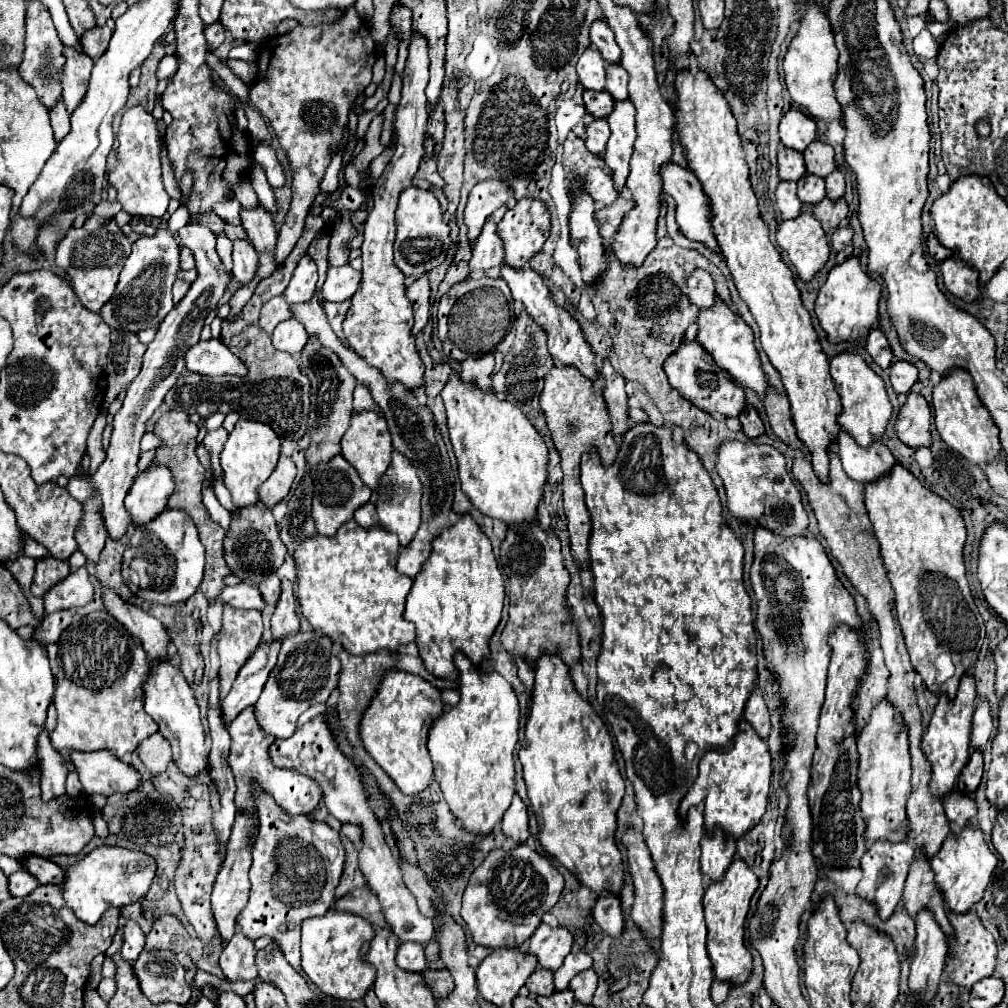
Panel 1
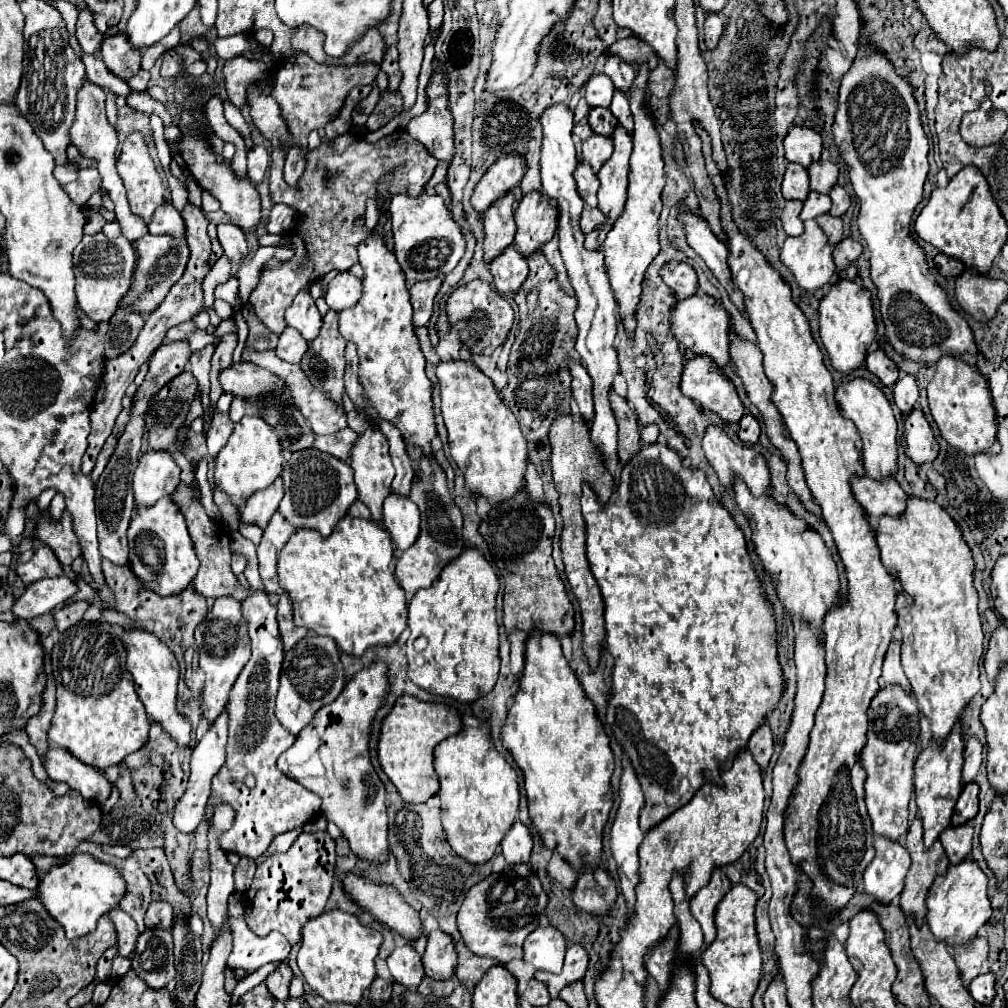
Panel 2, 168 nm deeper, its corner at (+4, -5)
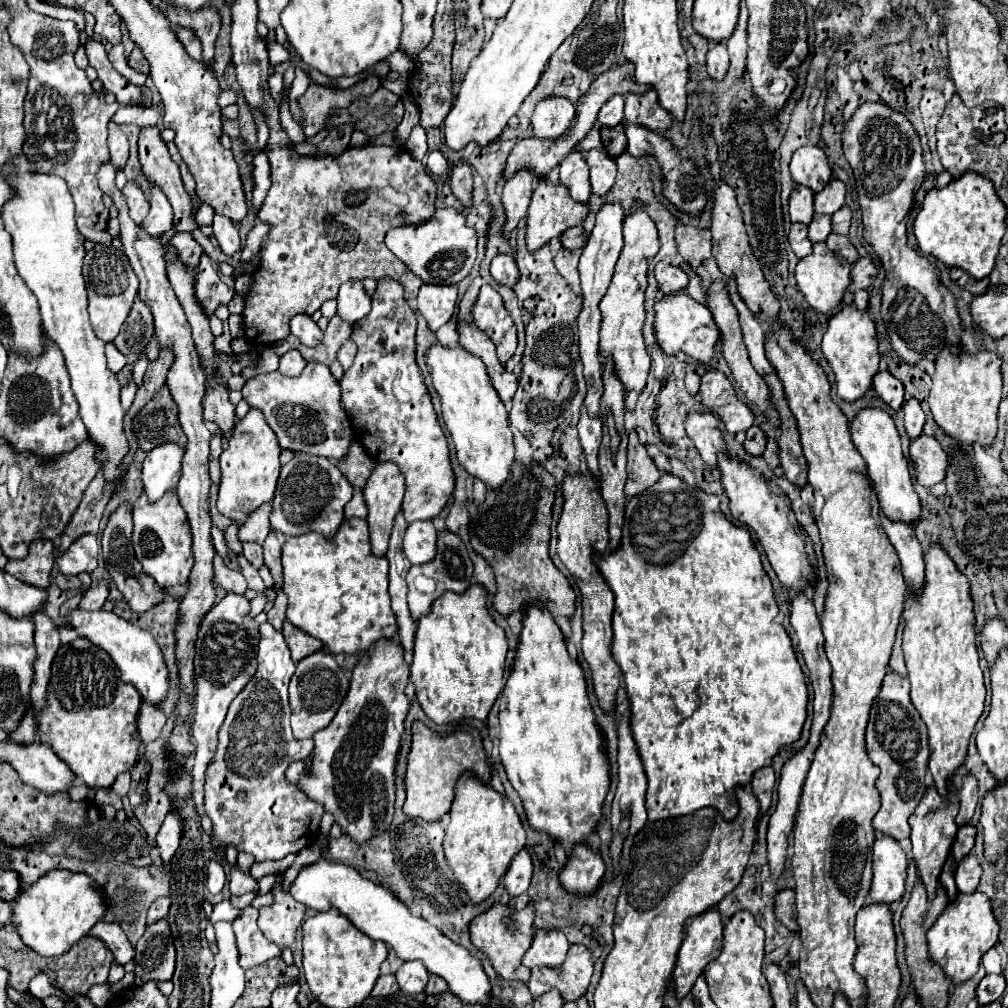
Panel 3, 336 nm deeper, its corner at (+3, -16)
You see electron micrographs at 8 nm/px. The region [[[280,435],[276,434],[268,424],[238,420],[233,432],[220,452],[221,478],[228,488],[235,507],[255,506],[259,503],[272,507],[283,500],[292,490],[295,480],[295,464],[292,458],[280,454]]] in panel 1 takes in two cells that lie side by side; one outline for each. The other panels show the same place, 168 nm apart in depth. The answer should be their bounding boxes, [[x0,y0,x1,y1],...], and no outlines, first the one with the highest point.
[[220,419,281,508],[257,455,296,507]]

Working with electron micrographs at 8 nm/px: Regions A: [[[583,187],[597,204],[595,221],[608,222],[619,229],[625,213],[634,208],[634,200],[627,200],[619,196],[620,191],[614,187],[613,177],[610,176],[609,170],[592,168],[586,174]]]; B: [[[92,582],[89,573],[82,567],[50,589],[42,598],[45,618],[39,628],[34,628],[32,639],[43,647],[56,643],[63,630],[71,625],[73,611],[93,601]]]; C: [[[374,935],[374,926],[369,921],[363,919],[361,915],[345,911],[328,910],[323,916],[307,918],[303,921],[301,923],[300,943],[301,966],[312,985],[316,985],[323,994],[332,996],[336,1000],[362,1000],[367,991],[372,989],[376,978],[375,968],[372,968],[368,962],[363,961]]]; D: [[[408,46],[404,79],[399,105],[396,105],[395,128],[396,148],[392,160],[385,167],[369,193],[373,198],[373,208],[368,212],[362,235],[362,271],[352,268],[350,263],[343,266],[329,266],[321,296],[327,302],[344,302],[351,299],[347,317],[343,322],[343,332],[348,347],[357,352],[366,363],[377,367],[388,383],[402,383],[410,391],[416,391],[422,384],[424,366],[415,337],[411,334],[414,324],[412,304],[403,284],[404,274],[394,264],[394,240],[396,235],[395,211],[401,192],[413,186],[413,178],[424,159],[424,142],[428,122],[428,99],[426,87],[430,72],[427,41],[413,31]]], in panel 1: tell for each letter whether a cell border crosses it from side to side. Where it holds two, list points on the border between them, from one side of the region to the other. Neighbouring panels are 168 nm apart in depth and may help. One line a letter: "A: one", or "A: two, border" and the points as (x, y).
A: two, border (619, 197), (611, 203), (597, 206)
B: two, border (73, 610), (66, 608), (52, 611), (45, 615)
C: one
D: two, border (362, 271), (358, 286), (351, 299)

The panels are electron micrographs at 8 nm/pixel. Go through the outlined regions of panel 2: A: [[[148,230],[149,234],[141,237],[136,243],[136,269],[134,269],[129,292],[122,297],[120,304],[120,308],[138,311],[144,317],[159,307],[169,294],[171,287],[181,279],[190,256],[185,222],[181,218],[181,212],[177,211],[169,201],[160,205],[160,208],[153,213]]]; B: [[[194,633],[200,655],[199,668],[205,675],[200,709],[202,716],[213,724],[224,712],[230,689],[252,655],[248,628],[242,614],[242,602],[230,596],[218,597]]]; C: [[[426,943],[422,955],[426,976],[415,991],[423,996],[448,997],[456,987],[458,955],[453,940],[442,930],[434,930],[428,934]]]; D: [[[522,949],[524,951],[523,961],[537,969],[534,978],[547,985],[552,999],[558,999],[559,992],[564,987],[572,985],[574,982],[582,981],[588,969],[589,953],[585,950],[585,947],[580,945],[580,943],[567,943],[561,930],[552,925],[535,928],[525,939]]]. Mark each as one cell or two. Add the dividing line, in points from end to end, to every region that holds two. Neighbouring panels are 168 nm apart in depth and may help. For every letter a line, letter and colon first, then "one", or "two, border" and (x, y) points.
A: two, border (149, 234), (169, 234), (178, 238), (185, 238)
B: one
C: two, border (426, 976), (436, 979), (450, 978), (454, 980)
D: two, border (567, 943), (565, 945), (563, 965), (558, 973), (537, 970)

